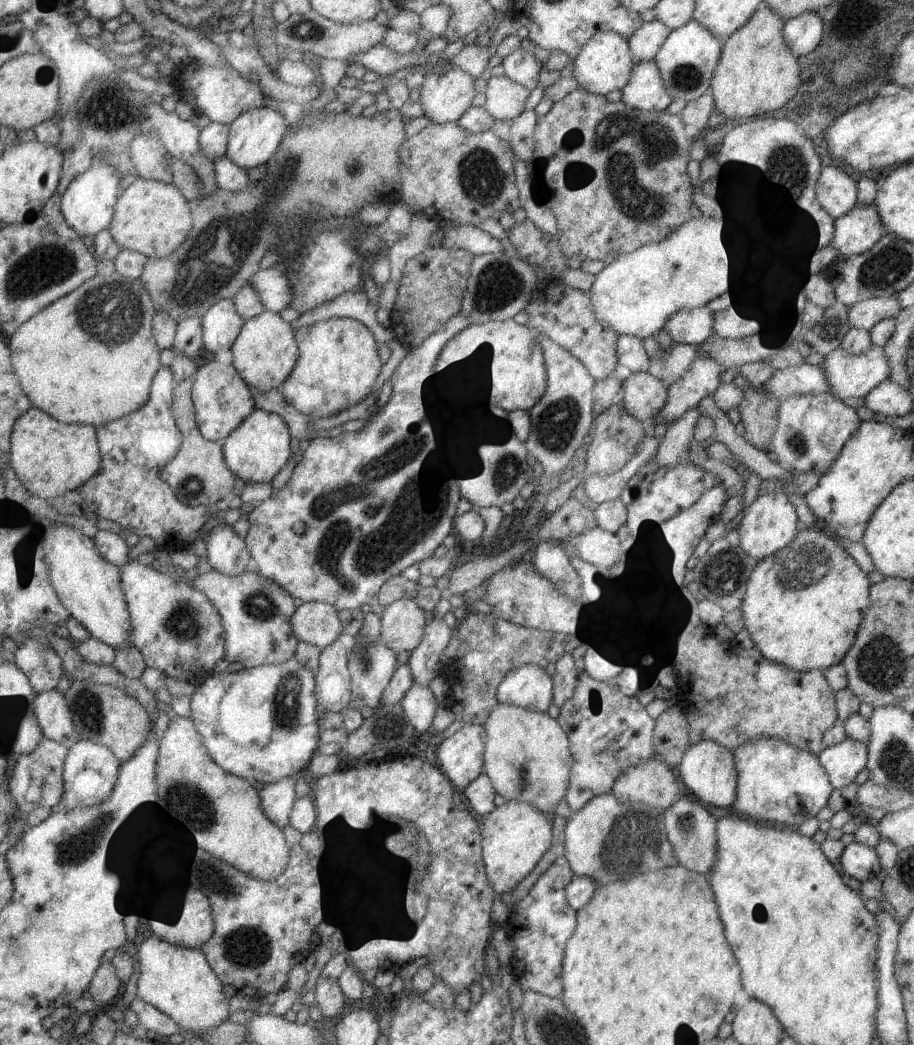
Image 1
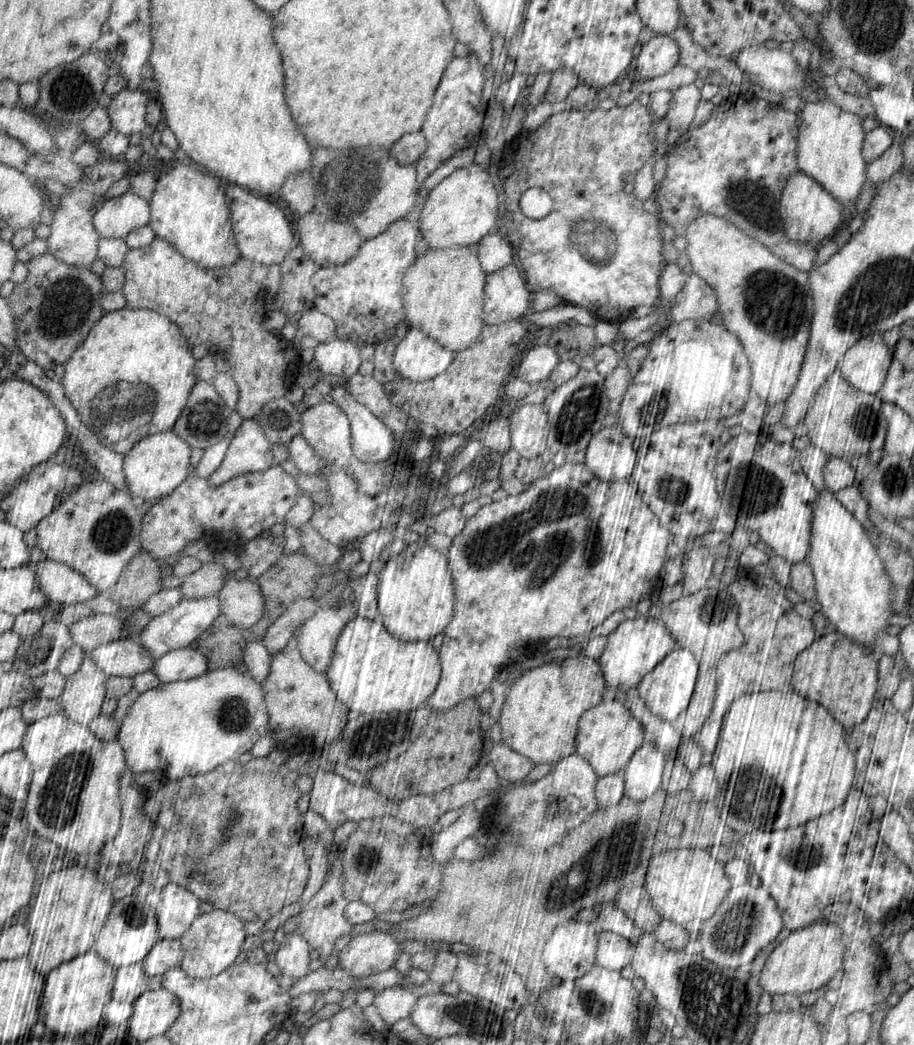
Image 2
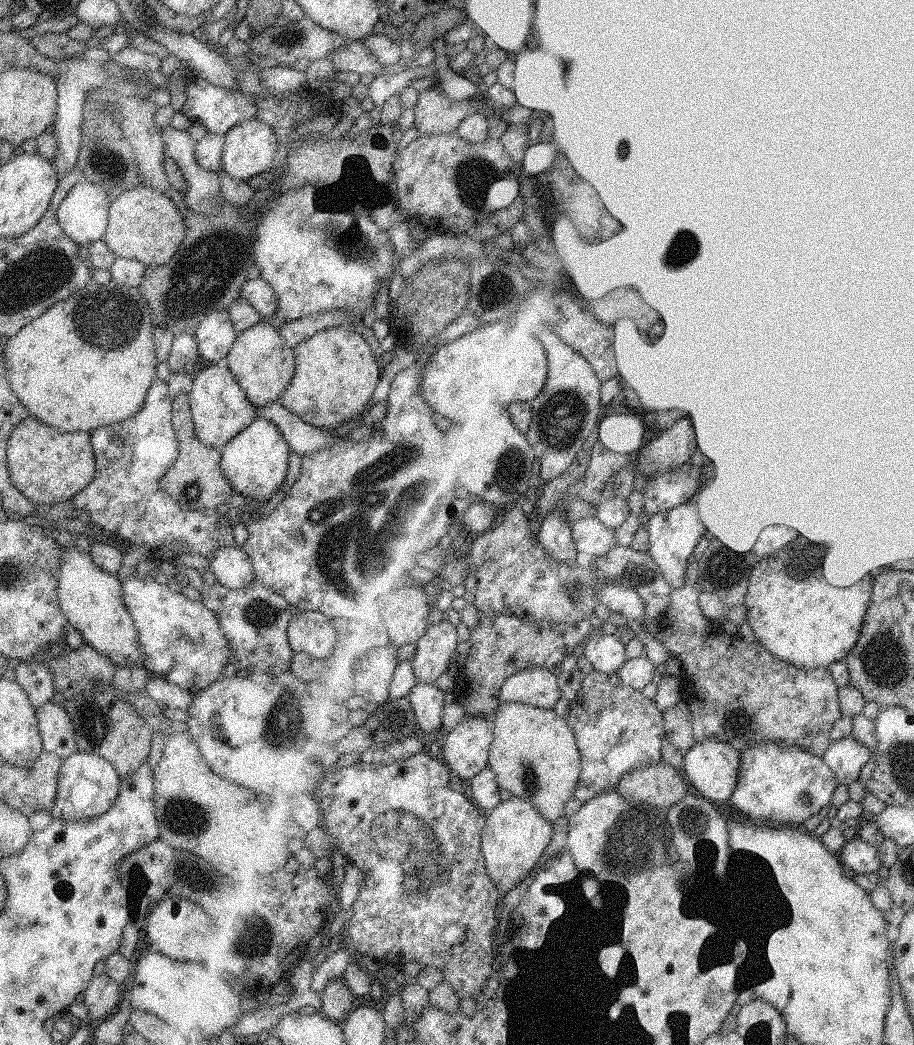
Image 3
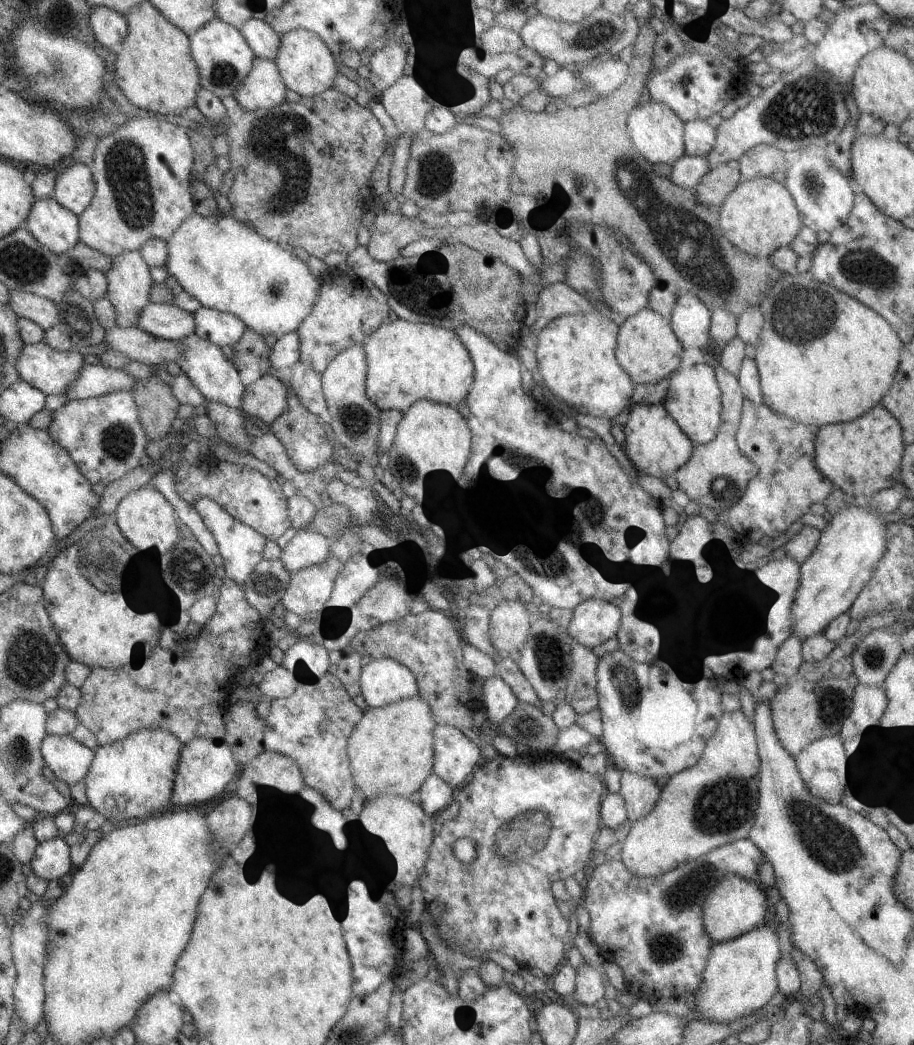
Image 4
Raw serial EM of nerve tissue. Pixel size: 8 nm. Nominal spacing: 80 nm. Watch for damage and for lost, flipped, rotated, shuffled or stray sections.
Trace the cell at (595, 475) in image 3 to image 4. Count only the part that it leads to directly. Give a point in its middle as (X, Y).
(301, 433)

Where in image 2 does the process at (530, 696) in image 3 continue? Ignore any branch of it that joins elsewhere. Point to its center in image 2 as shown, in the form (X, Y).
(419, 355)

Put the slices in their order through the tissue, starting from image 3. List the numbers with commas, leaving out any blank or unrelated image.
3, 1, 4, 2

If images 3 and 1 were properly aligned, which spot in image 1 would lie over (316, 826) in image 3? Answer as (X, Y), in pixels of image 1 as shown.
(313, 833)

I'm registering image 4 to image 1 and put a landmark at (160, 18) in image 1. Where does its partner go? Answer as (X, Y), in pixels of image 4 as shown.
(753, 18)

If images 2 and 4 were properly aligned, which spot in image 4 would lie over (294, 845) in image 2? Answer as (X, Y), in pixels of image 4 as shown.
(363, 173)

